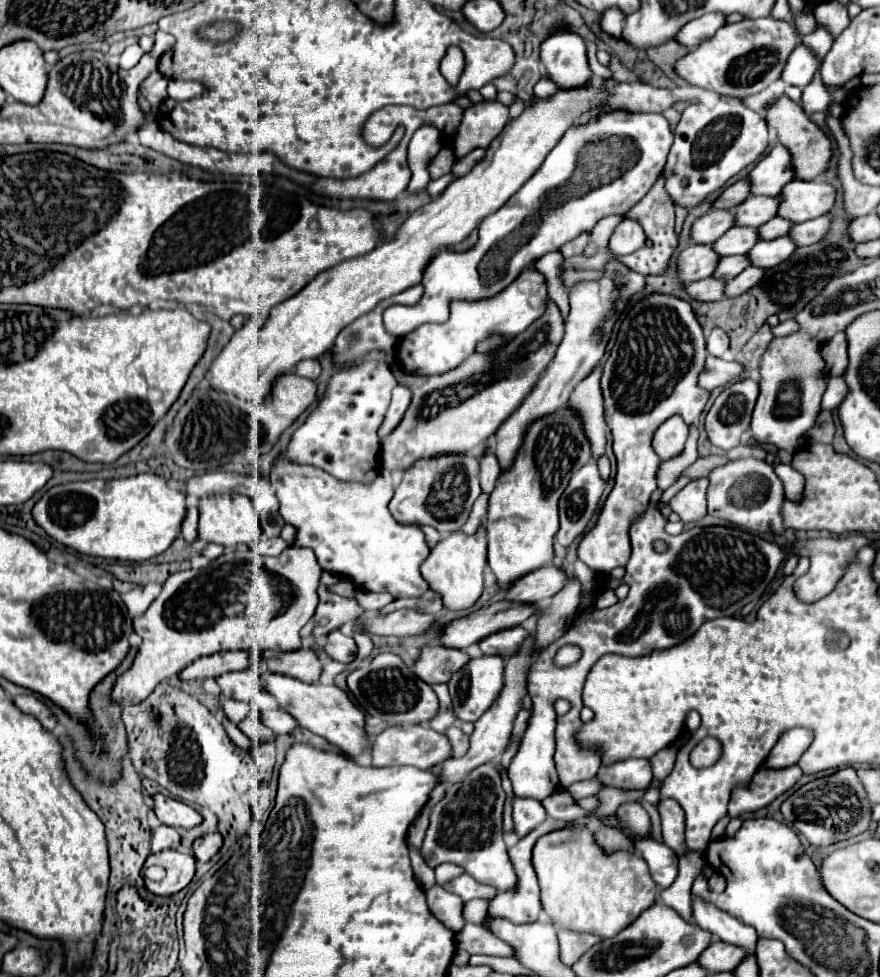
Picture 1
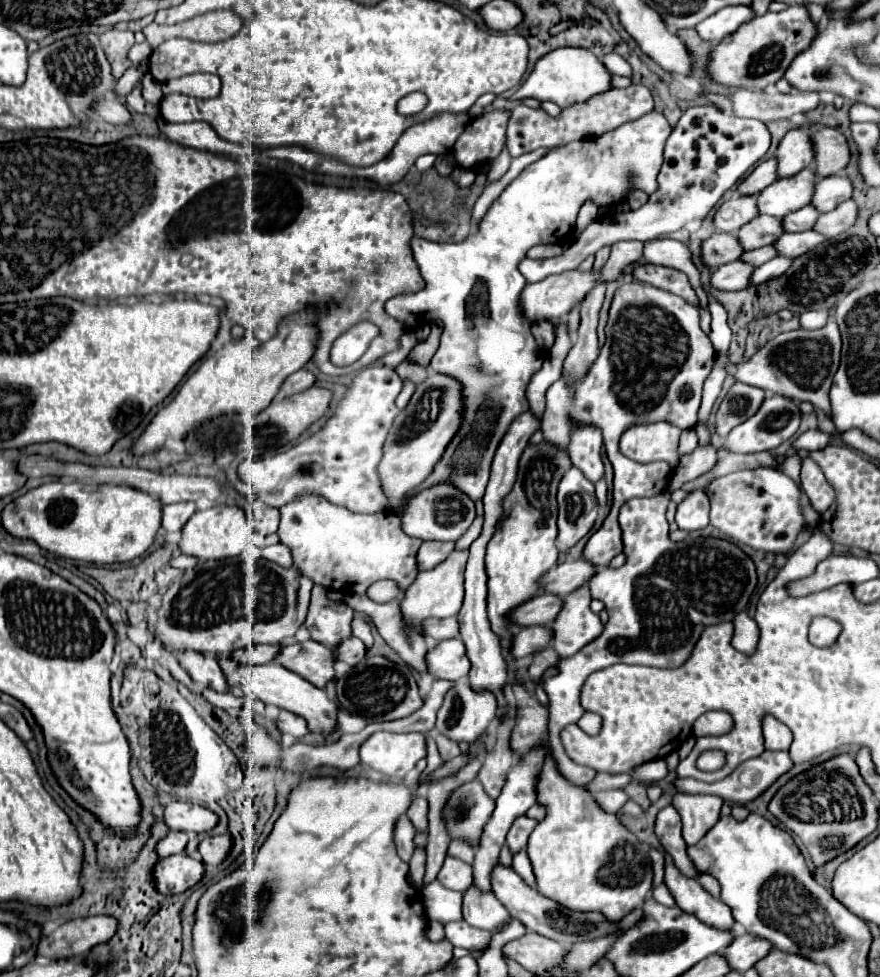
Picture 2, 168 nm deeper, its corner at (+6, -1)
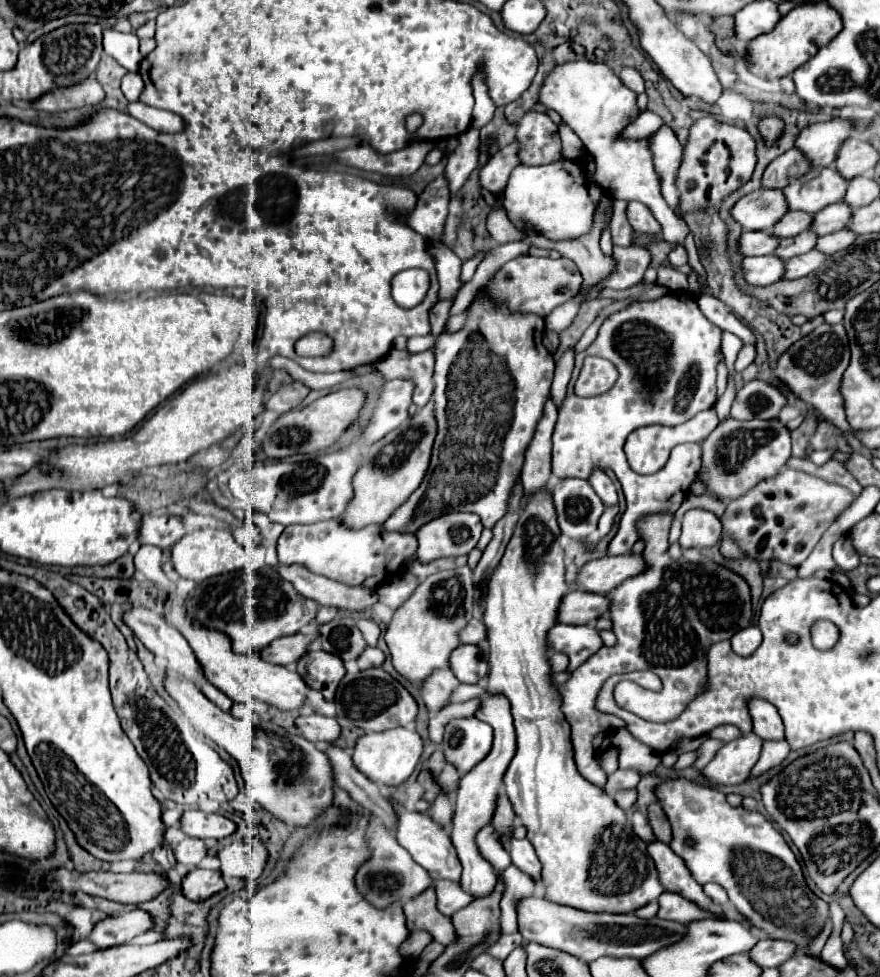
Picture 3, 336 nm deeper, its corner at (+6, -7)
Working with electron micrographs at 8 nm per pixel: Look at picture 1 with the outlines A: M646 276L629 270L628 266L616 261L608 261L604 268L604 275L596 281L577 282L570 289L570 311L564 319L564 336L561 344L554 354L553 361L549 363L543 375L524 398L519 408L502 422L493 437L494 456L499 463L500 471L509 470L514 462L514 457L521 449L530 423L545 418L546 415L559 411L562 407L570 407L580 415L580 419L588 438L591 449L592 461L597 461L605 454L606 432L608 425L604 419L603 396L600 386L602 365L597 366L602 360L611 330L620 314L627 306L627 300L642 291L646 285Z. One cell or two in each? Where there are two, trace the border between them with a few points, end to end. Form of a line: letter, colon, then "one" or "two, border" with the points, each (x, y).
A: two, border (596, 365), (574, 387), (565, 402), (566, 406)

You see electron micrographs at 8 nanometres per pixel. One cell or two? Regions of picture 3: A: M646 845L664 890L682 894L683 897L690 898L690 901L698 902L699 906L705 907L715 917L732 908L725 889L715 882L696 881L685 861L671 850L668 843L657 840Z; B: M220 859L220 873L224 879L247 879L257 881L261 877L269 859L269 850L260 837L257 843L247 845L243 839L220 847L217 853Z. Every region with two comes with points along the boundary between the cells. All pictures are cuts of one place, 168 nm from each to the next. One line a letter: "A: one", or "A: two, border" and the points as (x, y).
A: two, border (702, 883), (703, 891), (724, 909)
B: one

